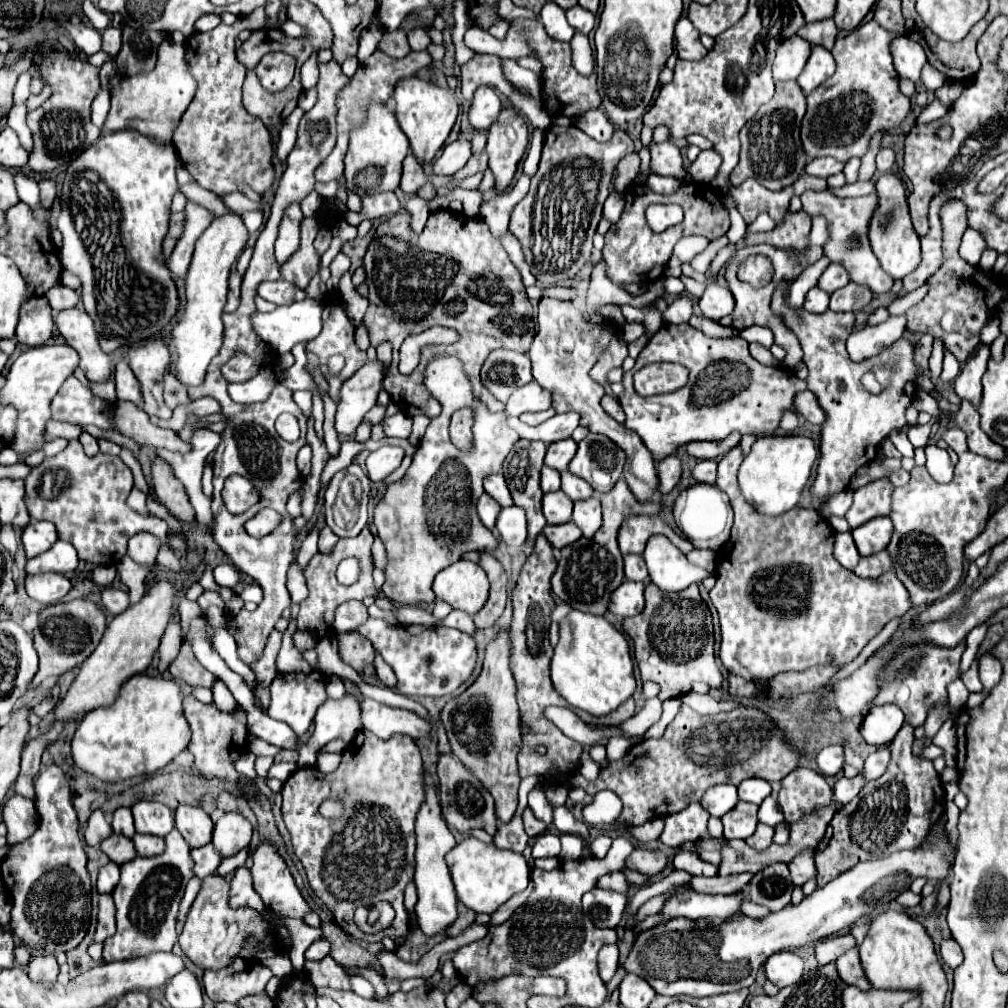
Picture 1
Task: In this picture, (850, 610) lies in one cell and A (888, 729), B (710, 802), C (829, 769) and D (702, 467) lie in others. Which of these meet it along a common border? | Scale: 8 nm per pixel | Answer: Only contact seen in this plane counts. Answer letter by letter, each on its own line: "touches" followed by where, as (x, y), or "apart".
A: apart
B: apart
C: apart
D: touches (716, 471)

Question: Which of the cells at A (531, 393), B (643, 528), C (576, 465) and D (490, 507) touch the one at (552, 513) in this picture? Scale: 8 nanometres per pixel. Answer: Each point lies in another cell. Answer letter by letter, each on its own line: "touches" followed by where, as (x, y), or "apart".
A: apart
B: apart
C: apart
D: apart

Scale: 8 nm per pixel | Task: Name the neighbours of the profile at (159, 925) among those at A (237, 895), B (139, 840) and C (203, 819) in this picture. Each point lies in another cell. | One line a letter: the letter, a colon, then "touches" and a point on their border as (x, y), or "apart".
A: apart
B: touches (156, 854)
C: touches (183, 837)

